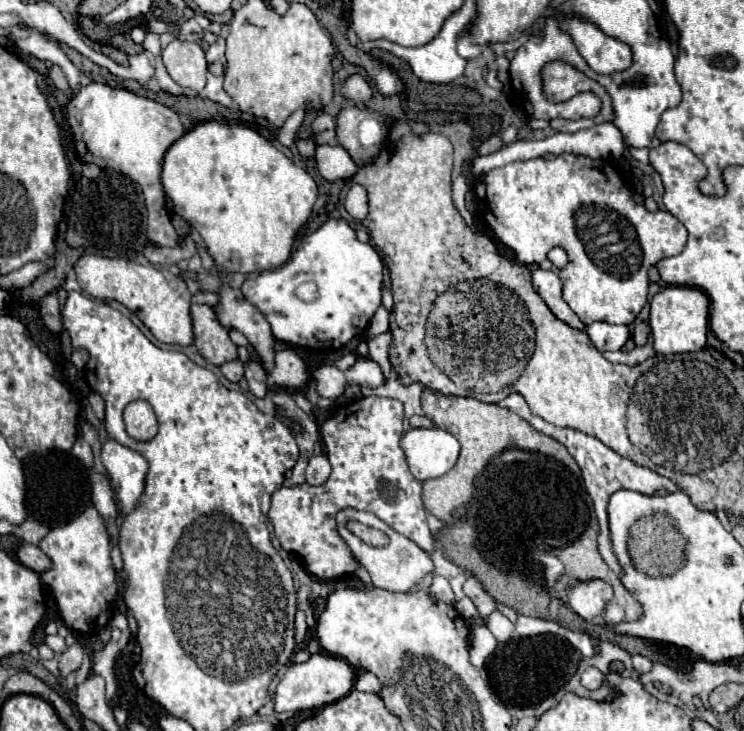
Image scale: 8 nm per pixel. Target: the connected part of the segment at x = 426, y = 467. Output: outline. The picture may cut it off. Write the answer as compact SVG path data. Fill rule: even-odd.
M436 426L410 428L402 436L400 446L406 454L410 472L422 482L444 476L452 470L460 454L460 442L450 432Z

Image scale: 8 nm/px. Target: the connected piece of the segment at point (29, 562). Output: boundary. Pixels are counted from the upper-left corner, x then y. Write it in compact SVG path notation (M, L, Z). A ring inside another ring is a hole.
M22 542L18 548L16 548L16 558L20 564L32 568L34 572L44 572L46 568L50 568L50 558L46 554L42 554L42 550L36 546L36 544L26 544Z

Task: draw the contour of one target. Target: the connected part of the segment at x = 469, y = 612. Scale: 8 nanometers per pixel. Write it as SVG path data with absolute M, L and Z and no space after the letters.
M466 596L466 598L462 598L462 600L458 600L456 604L454 604L454 608L458 610L458 614L462 616L462 618L474 618L474 616L478 616L478 608L476 608L476 604Z

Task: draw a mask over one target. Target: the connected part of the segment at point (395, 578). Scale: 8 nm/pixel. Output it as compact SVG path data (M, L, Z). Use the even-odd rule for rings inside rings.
M350 508L342 510L338 514L338 532L348 542L348 546L354 552L354 556L358 558L358 562L370 572L374 586L378 586L382 590L388 590L388 592L410 592L414 586L420 586L420 582L424 582L424 578L428 574L434 574L434 562L432 562L432 558L418 544L414 544L406 536L394 532L388 524L384 524L380 518L376 518L370 512L358 512L358 510L350 510ZM350 520L356 520L356 522L362 522L366 526L372 526L372 528L378 528L378 530L386 532L388 538L390 538L390 544L384 546L384 548L374 548L374 546L364 544L358 536L354 536L346 528L346 522L350 522Z

